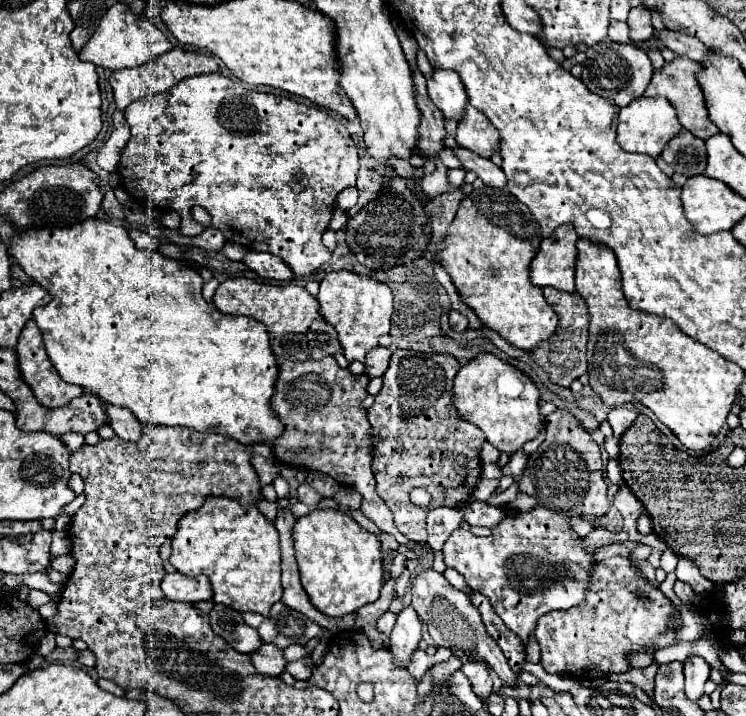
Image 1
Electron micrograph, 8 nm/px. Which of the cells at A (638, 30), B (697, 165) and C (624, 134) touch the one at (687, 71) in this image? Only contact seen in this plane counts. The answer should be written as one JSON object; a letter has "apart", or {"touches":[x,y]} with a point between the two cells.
{"A":"apart","B":{"touches":[694,134]},"C":{"touches":[670,105]}}

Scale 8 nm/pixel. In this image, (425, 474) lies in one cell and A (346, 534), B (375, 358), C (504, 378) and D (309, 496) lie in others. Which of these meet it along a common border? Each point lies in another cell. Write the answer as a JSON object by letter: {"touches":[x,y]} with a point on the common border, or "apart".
{"A":"apart","B":{"touches":[388,365]},"C":{"touches":[458,412]},"D":"apart"}

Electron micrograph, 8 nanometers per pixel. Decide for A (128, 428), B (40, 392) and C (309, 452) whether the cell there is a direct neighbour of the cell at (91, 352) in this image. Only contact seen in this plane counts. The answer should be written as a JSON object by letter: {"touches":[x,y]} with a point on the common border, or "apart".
{"A":{"touches":[123,407]},"B":{"touches":[51,361]},"C":{"touches":[271,407]}}

